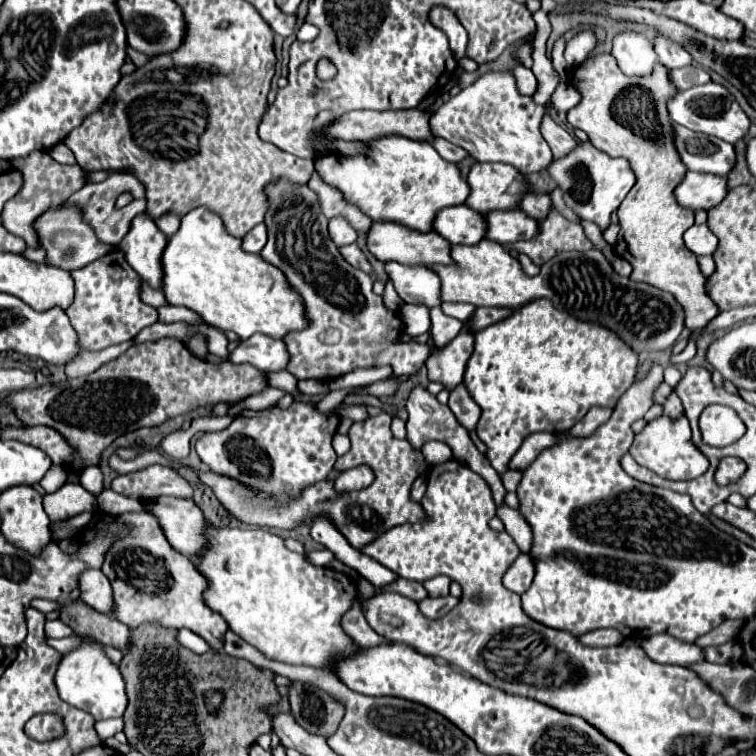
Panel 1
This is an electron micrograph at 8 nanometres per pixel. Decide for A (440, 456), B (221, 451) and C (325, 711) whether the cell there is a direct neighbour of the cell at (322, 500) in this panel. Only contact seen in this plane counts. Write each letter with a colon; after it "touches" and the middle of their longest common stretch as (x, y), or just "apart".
A: touches (424, 458)
B: touches (236, 481)
C: apart

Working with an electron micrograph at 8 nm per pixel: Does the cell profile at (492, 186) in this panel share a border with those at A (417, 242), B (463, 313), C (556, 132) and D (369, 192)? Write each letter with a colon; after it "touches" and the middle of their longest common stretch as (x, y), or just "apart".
A: apart
B: apart
C: apart
D: touches (469, 191)

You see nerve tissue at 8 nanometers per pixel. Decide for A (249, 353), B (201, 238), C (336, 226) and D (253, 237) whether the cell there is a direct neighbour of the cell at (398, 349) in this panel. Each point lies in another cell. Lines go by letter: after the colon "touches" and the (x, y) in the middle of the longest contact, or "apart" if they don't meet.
A: touches (287, 353)
B: touches (293, 290)
C: touches (330, 236)
D: touches (266, 236)

